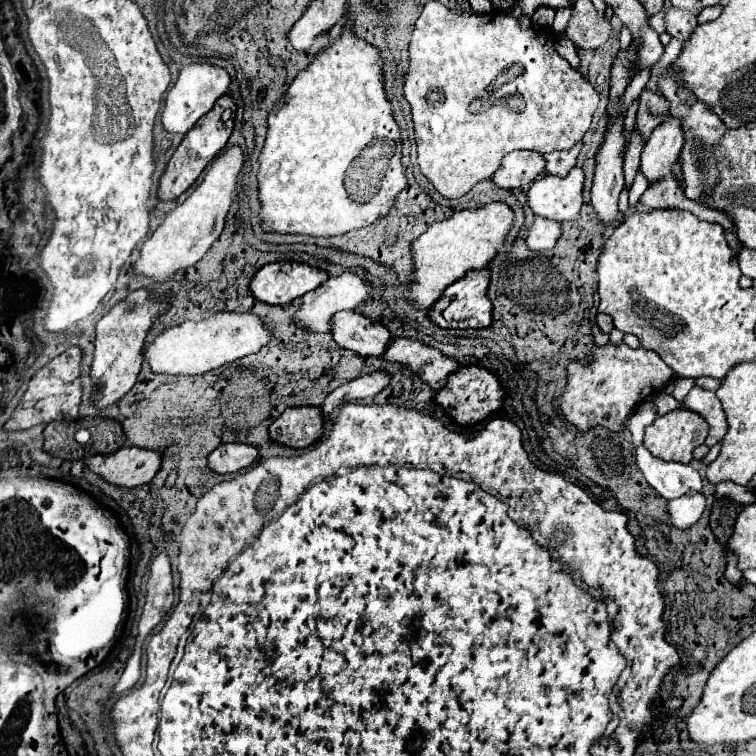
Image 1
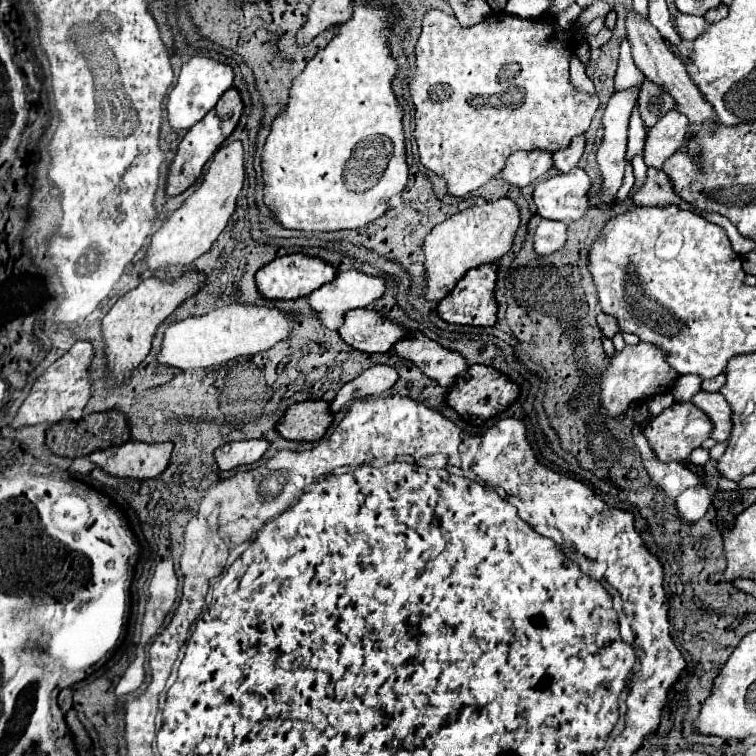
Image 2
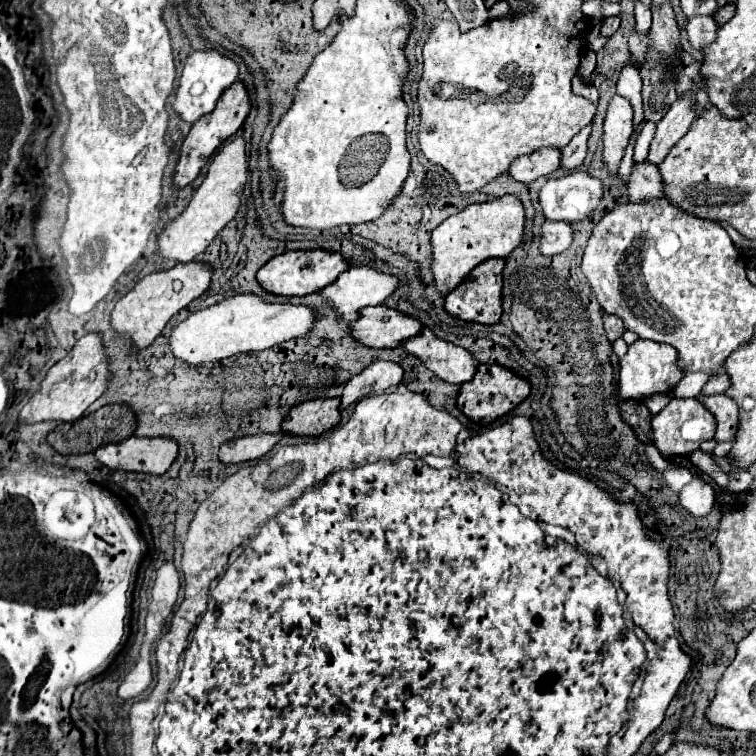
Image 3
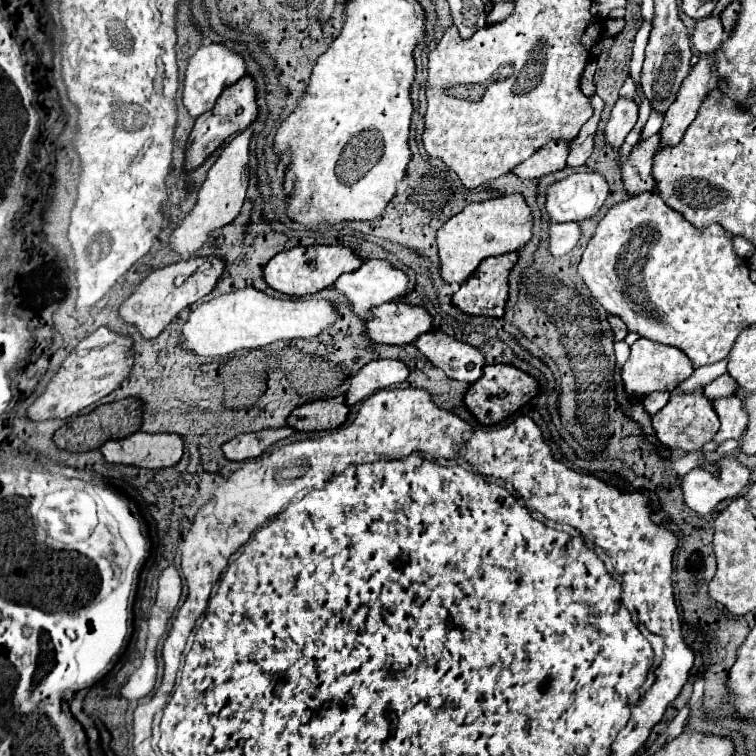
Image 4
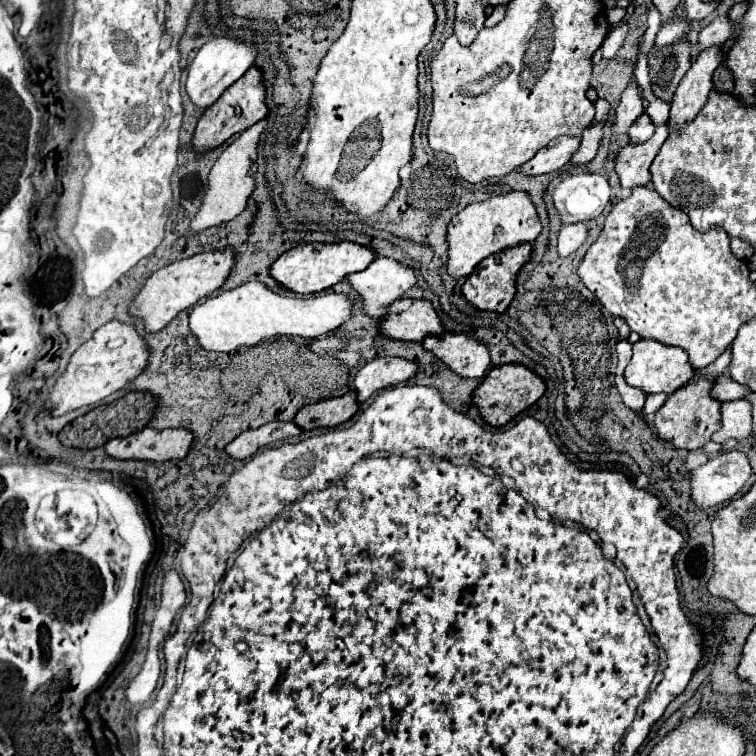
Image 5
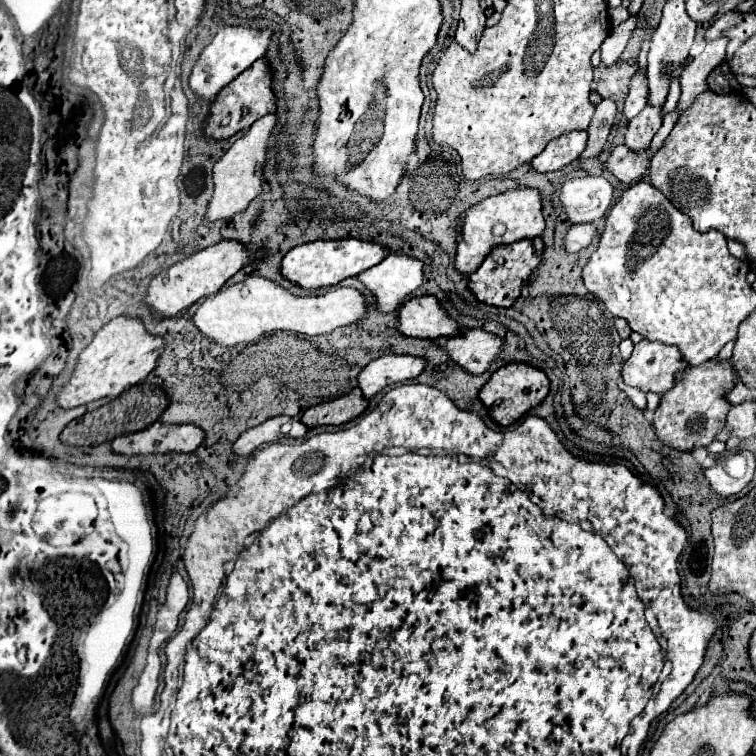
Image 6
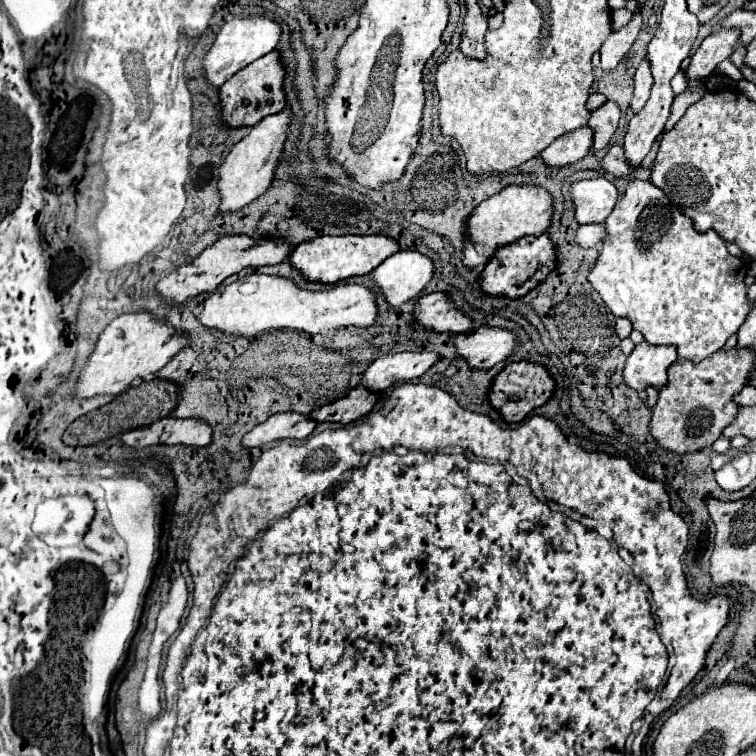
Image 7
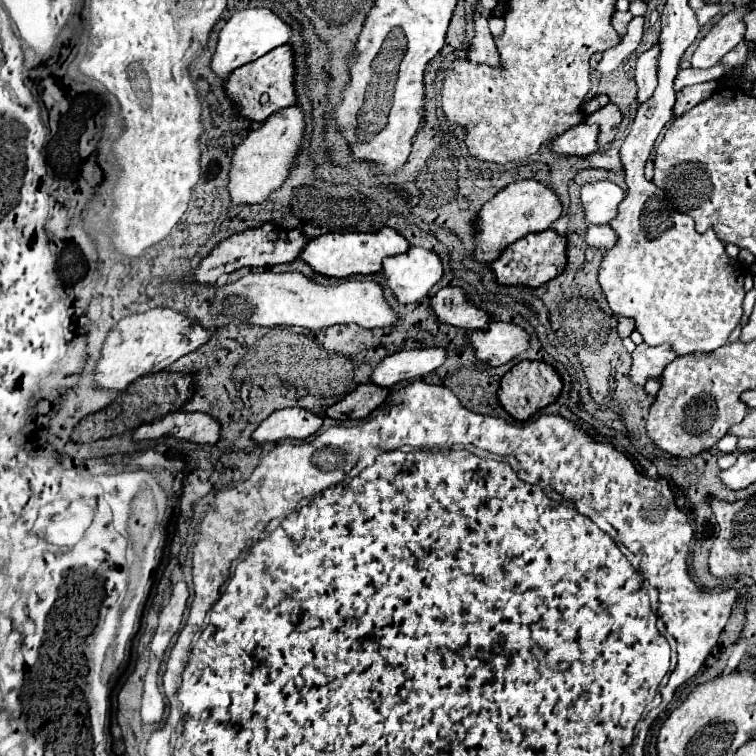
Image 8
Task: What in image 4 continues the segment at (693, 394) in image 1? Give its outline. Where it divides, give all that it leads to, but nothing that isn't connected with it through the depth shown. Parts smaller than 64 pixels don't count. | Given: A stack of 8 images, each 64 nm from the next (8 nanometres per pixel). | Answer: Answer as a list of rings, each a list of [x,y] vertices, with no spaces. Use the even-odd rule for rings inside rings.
[[[730,396],[730,398],[712,400],[712,404],[722,422],[720,430],[714,436],[714,442],[722,444],[728,438],[740,440],[748,424],[748,416],[746,416],[746,410],[742,408],[742,400],[738,400],[738,396]]]

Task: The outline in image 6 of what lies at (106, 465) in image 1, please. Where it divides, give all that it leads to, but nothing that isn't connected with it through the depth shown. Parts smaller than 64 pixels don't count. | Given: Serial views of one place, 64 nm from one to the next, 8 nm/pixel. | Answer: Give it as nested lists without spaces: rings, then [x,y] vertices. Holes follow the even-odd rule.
[[[154,422],[150,428],[118,436],[112,442],[120,454],[154,454],[154,452],[194,452],[204,442],[204,430],[194,424]]]

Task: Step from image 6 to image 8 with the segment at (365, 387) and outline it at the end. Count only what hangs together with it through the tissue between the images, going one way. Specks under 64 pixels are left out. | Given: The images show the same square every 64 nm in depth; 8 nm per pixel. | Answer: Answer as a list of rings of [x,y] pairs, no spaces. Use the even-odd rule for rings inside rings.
[[[412,348],[412,350],[400,350],[388,358],[384,358],[374,374],[372,382],[390,388],[402,380],[414,380],[420,378],[436,368],[440,368],[446,362],[446,350],[444,348]]]

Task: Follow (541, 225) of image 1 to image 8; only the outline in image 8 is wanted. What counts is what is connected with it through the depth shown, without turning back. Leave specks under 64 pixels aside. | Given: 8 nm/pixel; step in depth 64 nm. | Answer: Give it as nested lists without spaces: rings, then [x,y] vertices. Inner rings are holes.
[[[590,226],[586,230],[586,242],[590,246],[610,250],[610,248],[614,248],[616,236],[614,236],[614,230],[610,226]]]

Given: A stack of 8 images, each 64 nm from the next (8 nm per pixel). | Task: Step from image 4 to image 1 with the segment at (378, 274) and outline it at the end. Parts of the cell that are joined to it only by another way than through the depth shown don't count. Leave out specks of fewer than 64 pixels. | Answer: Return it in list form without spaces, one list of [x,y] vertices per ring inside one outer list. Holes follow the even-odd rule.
[[[344,272],[328,278],[316,290],[302,298],[302,308],[296,312],[296,324],[314,332],[330,332],[330,316],[340,310],[354,310],[364,304],[374,286],[362,280],[356,272]]]

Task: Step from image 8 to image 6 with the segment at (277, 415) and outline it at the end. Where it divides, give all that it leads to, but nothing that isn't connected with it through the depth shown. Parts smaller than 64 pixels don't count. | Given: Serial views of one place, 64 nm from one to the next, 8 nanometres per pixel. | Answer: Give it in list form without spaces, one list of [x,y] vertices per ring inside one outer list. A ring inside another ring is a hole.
[[[274,416],[268,418],[266,422],[246,430],[236,442],[234,442],[234,452],[236,454],[250,454],[252,450],[256,450],[260,444],[268,444],[268,442],[276,442],[282,438],[304,438],[306,432],[310,428],[306,424],[300,422],[300,418],[292,418],[292,416]]]

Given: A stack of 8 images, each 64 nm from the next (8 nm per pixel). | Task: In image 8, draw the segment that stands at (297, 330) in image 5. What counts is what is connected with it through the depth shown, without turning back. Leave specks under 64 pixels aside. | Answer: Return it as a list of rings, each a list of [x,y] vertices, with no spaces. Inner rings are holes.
[[[250,272],[244,278],[240,278],[234,284],[228,284],[218,290],[218,298],[210,302],[212,314],[226,314],[222,310],[224,298],[240,294],[252,304],[252,316],[248,324],[254,326],[276,326],[276,324],[288,324],[288,326],[304,326],[310,330],[328,328],[332,324],[358,324],[362,328],[386,328],[394,326],[400,316],[394,312],[394,308],[388,304],[384,296],[384,286],[376,280],[340,280],[338,284],[324,286],[314,282],[312,278],[304,276],[302,272]]]

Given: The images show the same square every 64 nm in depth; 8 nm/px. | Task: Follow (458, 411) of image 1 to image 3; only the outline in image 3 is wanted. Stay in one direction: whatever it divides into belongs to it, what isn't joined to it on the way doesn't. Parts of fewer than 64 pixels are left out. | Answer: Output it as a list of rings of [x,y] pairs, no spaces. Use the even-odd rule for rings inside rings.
[[[480,364],[476,376],[472,382],[462,384],[460,396],[458,396],[458,408],[474,422],[478,424],[492,424],[498,418],[506,416],[510,410],[514,410],[522,400],[526,400],[532,392],[532,386],[526,378],[520,378],[510,368],[498,366],[498,364]]]

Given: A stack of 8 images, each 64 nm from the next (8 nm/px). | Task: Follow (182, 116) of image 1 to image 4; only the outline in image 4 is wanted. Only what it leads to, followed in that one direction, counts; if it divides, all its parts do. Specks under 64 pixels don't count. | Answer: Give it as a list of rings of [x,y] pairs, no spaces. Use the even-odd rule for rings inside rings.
[[[212,42],[208,46],[200,46],[196,50],[196,54],[190,58],[188,68],[186,68],[182,102],[192,116],[200,116],[200,114],[212,110],[218,96],[222,94],[222,90],[236,84],[244,74],[246,74],[246,60],[242,58],[240,52],[234,52],[228,46],[218,44],[218,42]]]

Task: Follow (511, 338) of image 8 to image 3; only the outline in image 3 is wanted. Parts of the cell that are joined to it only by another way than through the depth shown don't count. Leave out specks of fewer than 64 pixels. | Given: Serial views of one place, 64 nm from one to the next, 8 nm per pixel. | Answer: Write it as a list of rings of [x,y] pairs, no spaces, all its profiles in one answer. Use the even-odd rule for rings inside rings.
[[[424,328],[420,334],[406,340],[404,348],[408,354],[420,358],[438,378],[452,384],[470,382],[480,366],[470,350],[440,340],[430,328]]]

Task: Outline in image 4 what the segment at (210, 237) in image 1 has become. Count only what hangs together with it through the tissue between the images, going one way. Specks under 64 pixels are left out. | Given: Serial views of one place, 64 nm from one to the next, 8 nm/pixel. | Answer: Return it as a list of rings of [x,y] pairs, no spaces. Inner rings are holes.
[[[252,130],[240,132],[218,156],[214,166],[208,170],[208,176],[198,192],[198,202],[192,208],[192,212],[186,216],[184,222],[178,224],[178,228],[172,234],[172,250],[182,254],[184,258],[190,258],[210,236],[214,228],[220,228],[228,222],[232,222],[244,204],[246,190],[248,190],[248,172],[246,172],[246,158],[250,156],[250,140],[252,140]]]

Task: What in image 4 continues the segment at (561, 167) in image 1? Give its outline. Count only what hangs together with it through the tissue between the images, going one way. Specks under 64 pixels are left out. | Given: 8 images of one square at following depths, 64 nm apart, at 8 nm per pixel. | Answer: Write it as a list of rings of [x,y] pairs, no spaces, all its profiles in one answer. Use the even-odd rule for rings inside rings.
[[[596,94],[590,98],[592,108],[594,108],[594,116],[592,120],[582,128],[582,132],[570,142],[570,156],[568,156],[568,166],[584,166],[586,160],[592,156],[594,152],[594,138],[596,138],[596,128],[600,122],[600,114],[604,108],[602,98],[598,98]]]

